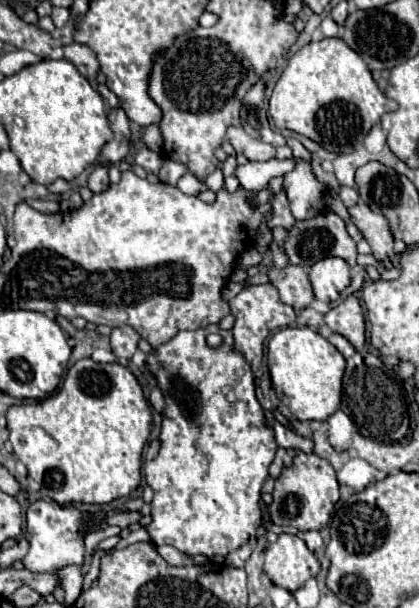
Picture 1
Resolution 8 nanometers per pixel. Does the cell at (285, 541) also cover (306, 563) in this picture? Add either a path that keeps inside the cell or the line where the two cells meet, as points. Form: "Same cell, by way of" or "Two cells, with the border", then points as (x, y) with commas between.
Same cell, by way of (297, 561)

